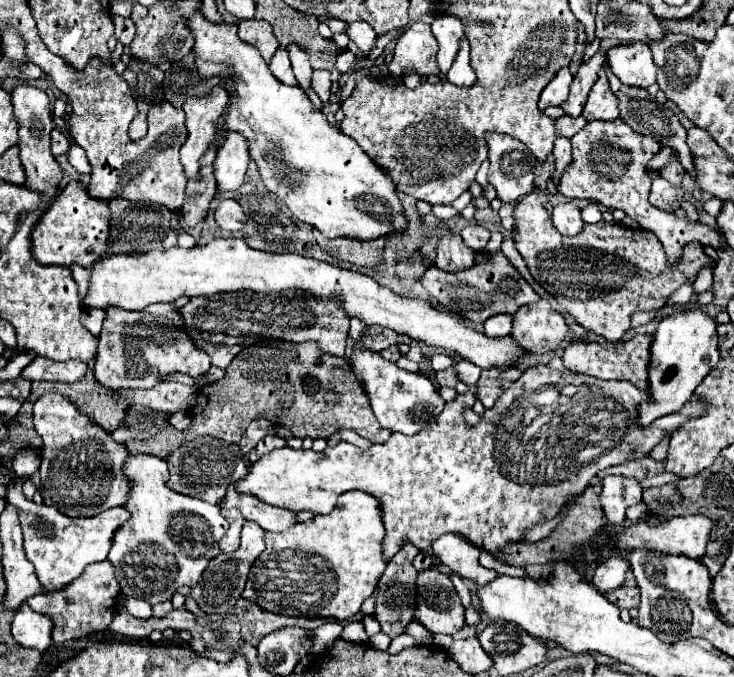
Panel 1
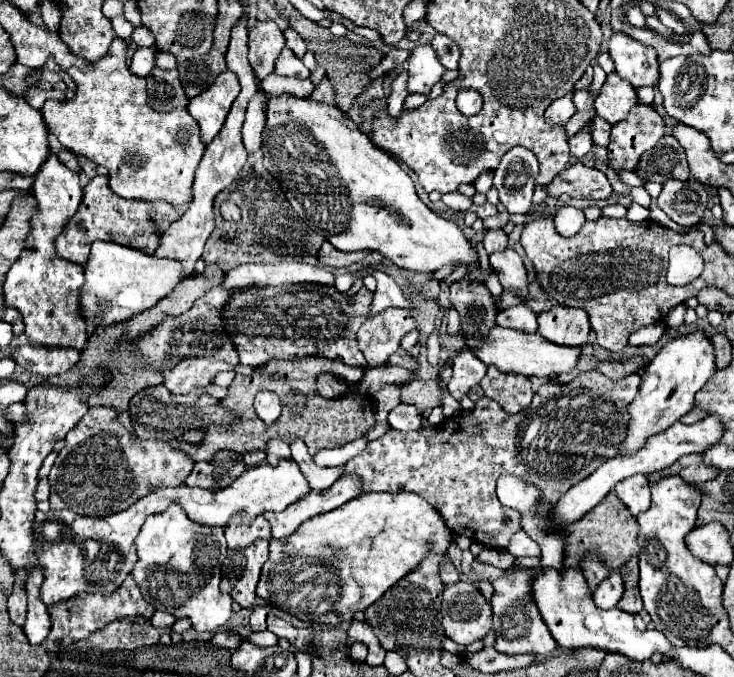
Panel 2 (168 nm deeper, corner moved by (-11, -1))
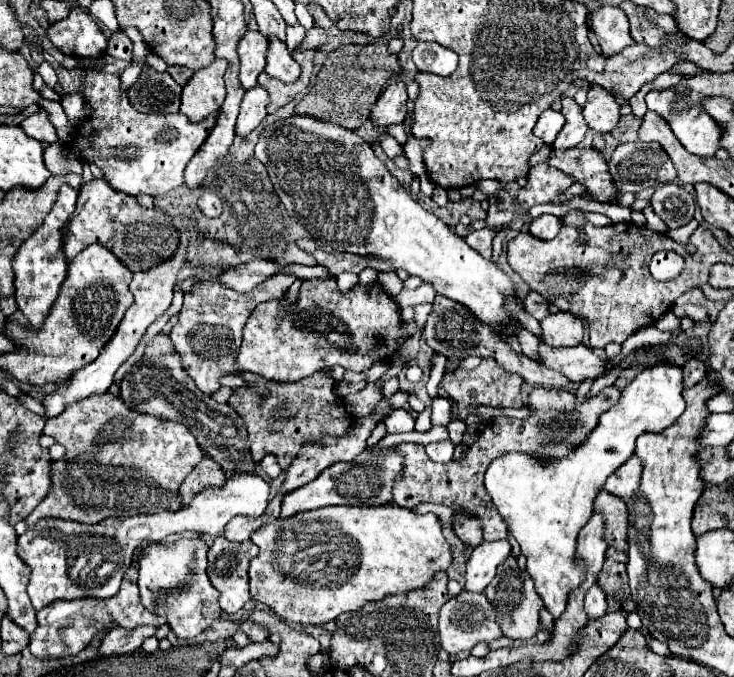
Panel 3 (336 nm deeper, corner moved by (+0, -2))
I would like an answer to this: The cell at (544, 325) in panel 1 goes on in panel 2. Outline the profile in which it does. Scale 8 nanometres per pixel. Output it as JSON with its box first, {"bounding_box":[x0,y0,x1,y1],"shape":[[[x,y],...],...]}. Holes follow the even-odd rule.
{"bounding_box":[538,305,590,347],"shape":[[[556,305],[538,315],[538,333],[552,343],[580,347],[588,341],[590,321],[584,309]]]}

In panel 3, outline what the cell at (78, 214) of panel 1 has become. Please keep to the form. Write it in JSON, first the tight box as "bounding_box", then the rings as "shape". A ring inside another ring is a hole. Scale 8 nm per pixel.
{"bounding_box":[67,180,179,272],"shape":[[[91,180],[81,186],[75,214],[67,226],[69,240],[81,240],[83,248],[97,242],[109,248],[131,272],[141,272],[169,260],[177,252],[179,232],[173,220],[157,206],[145,208],[125,192],[117,192],[107,180]]]}

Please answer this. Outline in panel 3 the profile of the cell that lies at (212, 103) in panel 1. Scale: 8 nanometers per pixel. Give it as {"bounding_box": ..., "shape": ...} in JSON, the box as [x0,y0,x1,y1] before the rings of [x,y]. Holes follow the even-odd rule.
{"bounding_box":[181,58,227,122],"shape":[[[215,58],[213,64],[197,70],[187,80],[181,94],[181,112],[189,120],[201,122],[221,108],[225,100],[225,84],[223,84],[225,68],[227,62]]]}

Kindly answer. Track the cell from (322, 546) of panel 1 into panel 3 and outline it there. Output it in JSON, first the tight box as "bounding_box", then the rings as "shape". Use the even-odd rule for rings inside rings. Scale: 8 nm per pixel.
{"bounding_box":[249,504,451,624],"shape":[[[395,504],[387,506],[329,506],[309,512],[297,512],[291,518],[275,518],[253,532],[251,538],[259,546],[257,558],[249,564],[251,596],[267,604],[283,620],[293,624],[325,624],[339,614],[357,610],[367,602],[383,600],[385,596],[413,592],[425,588],[437,572],[451,566],[451,546],[441,532],[441,522],[435,514],[415,514],[409,508]]]}

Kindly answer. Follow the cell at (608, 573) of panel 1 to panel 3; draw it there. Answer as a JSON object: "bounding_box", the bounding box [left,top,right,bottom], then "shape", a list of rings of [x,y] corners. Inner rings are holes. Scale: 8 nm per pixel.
{"bounding_box":[585,584,607,618],"shape":[[[593,584],[593,588],[587,590],[585,594],[585,612],[589,618],[601,618],[607,612],[607,602],[601,586]]]}

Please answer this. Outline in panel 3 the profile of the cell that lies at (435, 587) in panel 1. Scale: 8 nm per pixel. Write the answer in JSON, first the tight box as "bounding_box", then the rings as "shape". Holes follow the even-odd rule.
{"bounding_box":[439,590,503,654],"shape":[[[463,590],[457,598],[451,598],[443,608],[439,616],[439,636],[441,636],[441,646],[449,654],[457,654],[463,650],[471,650],[479,642],[493,642],[495,638],[501,638],[503,632],[497,624],[497,612],[493,604],[483,594],[473,594]]]}

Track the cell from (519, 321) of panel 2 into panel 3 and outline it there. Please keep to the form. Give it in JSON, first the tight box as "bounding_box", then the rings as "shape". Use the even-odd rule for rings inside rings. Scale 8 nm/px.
{"bounding_box":[517,328,539,360],"shape":[[[519,328],[517,330],[517,340],[519,340],[525,356],[531,356],[531,360],[539,360],[539,356],[537,356],[539,354],[539,340],[537,340],[537,336],[533,336],[525,328]]]}

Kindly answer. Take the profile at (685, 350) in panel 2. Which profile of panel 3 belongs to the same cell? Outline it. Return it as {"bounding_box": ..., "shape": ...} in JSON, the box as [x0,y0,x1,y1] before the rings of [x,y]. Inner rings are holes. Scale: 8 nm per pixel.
{"bounding_box":[485,364,685,620],"shape":[[[657,364],[657,366],[645,368],[621,392],[619,402],[609,412],[601,414],[599,424],[589,434],[589,438],[585,438],[581,446],[573,448],[561,460],[543,462],[531,454],[509,452],[489,464],[489,470],[485,474],[485,488],[491,494],[495,506],[499,508],[499,514],[507,522],[513,538],[519,542],[521,552],[527,556],[527,572],[533,576],[537,594],[541,596],[541,600],[545,602],[545,608],[551,612],[555,620],[563,614],[569,594],[585,582],[585,566],[581,560],[577,560],[577,534],[593,514],[593,500],[601,492],[607,476],[611,476],[629,456],[633,456],[635,440],[641,434],[661,432],[683,414],[685,400],[681,392],[683,392],[683,376],[679,366]]]}

